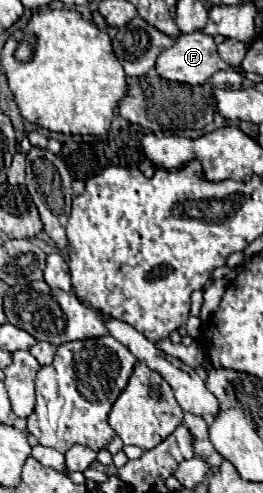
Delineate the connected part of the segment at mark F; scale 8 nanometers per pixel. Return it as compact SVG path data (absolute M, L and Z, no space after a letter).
M201 31L181 35L171 49L165 49L155 65L163 79L187 85L203 85L213 73L229 69L217 55L217 45L211 35Z

